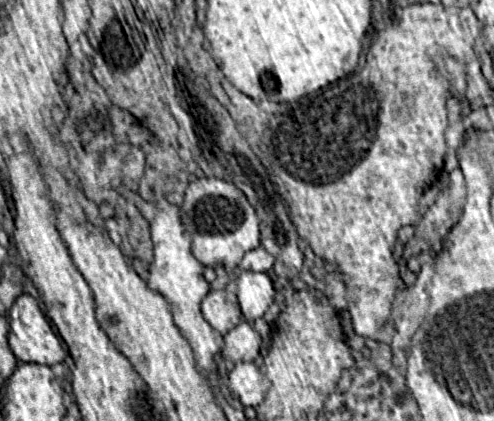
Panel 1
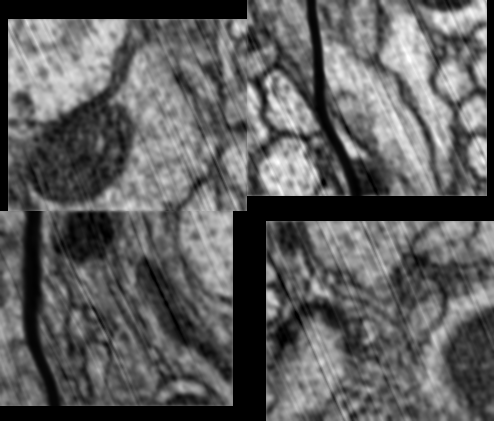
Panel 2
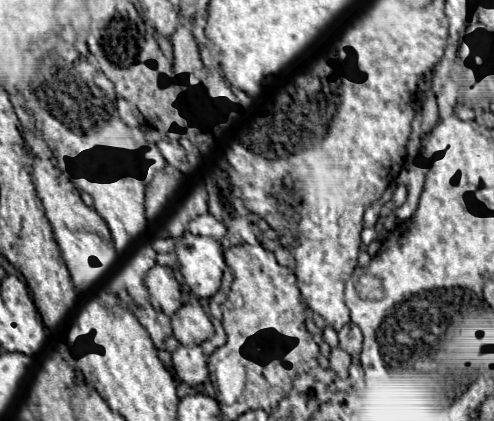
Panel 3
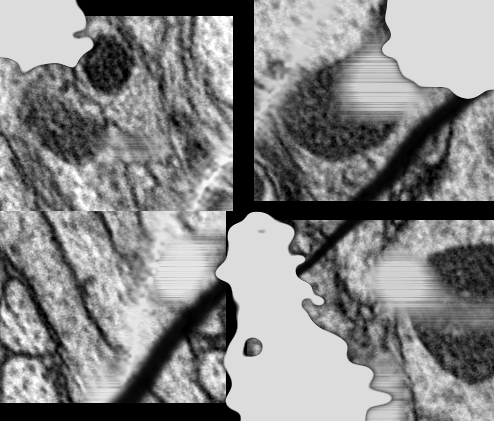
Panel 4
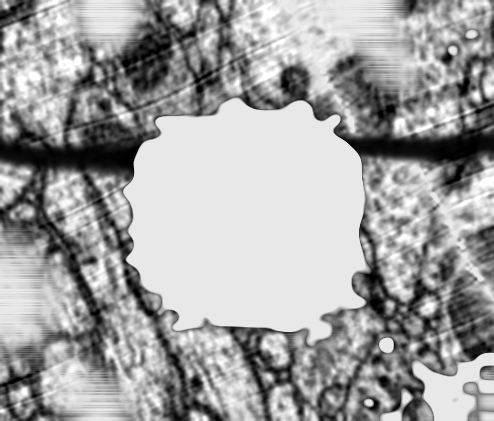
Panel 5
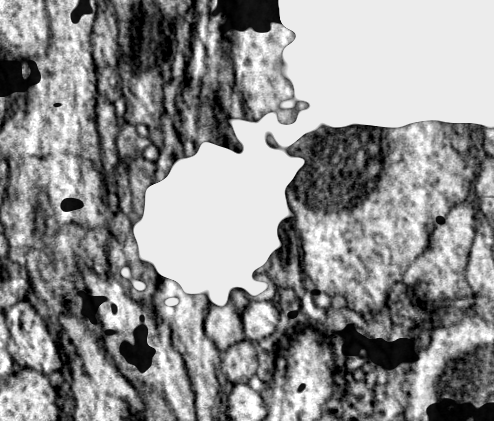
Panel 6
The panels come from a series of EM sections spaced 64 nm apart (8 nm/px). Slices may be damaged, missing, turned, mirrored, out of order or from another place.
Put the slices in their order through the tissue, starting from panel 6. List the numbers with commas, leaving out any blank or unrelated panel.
6, 2, 1, 5, 4, 3

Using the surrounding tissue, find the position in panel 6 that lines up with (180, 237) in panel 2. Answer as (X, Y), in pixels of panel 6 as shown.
(234, 62)

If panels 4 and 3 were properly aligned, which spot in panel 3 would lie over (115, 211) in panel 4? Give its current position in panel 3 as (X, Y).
(122, 219)

